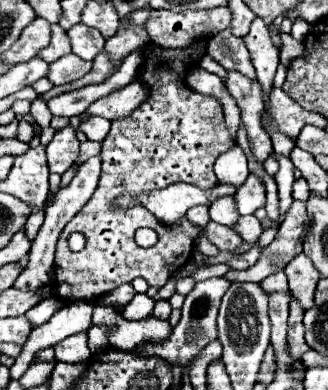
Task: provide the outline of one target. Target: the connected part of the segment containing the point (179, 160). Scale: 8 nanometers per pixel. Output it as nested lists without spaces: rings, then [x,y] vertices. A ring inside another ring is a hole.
[[[198,41],[186,48],[160,48],[156,44],[148,44],[142,48],[144,64],[140,66],[136,80],[148,88],[148,98],[132,112],[132,116],[112,120],[112,128],[102,142],[102,152],[100,152],[102,174],[100,174],[98,188],[96,188],[94,196],[90,198],[90,202],[66,224],[64,232],[60,234],[58,246],[56,246],[56,280],[54,280],[54,284],[56,284],[56,292],[62,300],[68,300],[68,302],[88,300],[90,302],[92,290],[114,290],[120,284],[132,282],[134,278],[144,278],[148,282],[148,286],[162,288],[168,282],[168,278],[172,274],[176,274],[190,260],[192,244],[198,238],[198,234],[202,232],[200,226],[188,222],[186,218],[176,224],[164,224],[144,208],[130,208],[130,210],[114,208],[114,198],[124,192],[140,194],[140,192],[160,190],[160,188],[170,186],[172,182],[188,182],[188,184],[194,184],[204,190],[218,186],[218,178],[214,174],[214,162],[222,152],[232,148],[234,140],[224,124],[224,110],[218,104],[218,100],[190,90],[184,80],[186,71],[190,68],[189,65],[198,61],[195,59],[198,58],[198,48],[206,45],[205,41]],[[142,226],[156,230],[156,234],[158,234],[156,246],[140,248],[134,242],[134,232]],[[72,232],[84,234],[84,238],[86,238],[84,250],[72,252],[68,248],[68,236]]]

